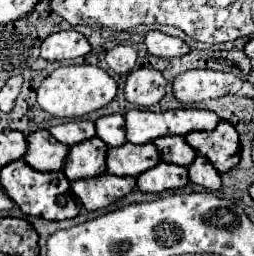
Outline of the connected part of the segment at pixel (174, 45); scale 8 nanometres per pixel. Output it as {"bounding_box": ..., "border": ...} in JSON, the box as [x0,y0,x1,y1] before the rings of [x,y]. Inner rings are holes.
{"bounding_box":[144,32,190,58],"border":[[[148,32],[144,42],[146,42],[148,52],[154,56],[160,56],[160,58],[174,58],[174,56],[184,56],[190,52],[190,48],[184,40],[168,36],[164,32]]]}

